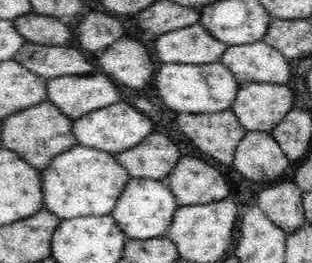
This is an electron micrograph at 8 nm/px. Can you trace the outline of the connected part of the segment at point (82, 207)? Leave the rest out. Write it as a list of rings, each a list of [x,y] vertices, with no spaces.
[[[80,144],[53,157],[50,165],[40,170],[40,175],[42,205],[62,220],[112,214],[125,186],[133,179],[113,154]]]

